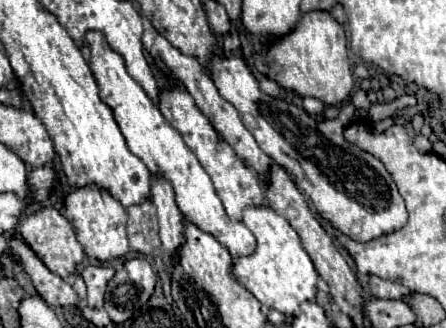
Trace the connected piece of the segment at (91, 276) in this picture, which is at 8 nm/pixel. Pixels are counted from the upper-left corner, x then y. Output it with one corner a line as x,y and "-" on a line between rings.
85,266
81,276
87,284
87,306
101,310
103,308
103,294
107,290
107,282
113,278
115,270
111,266

